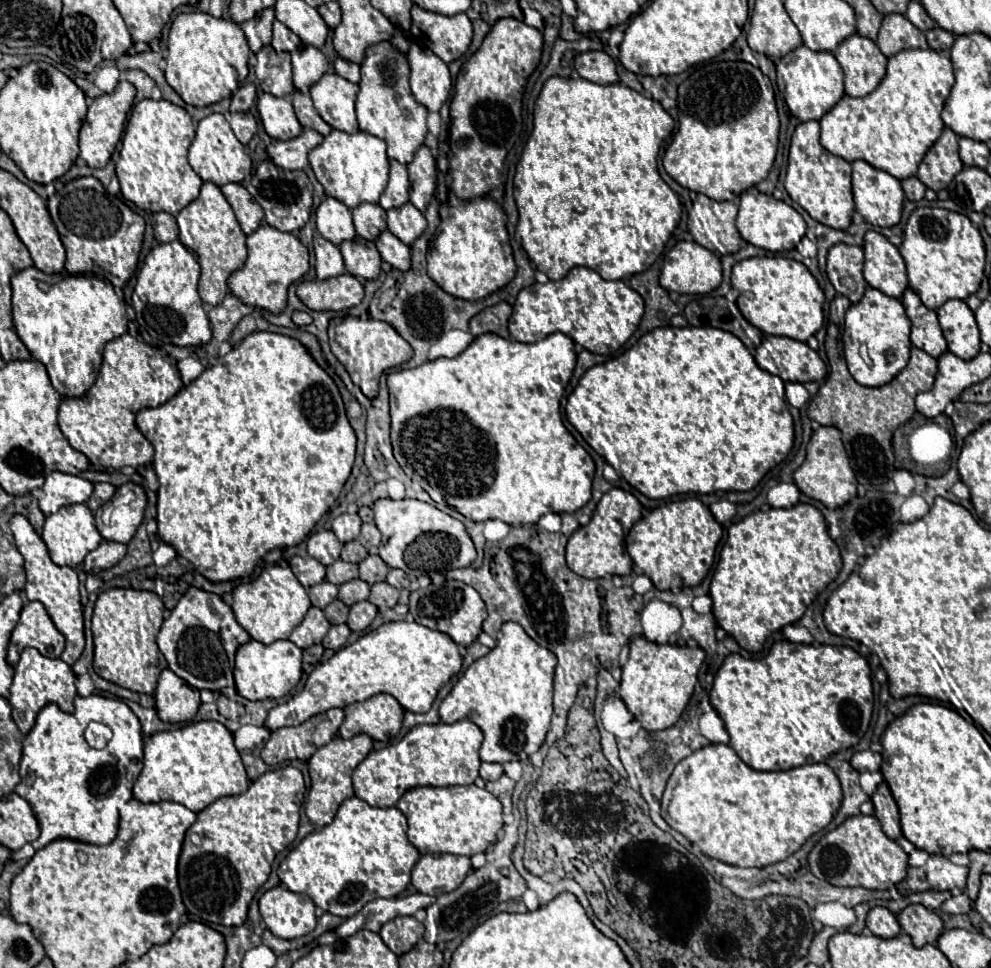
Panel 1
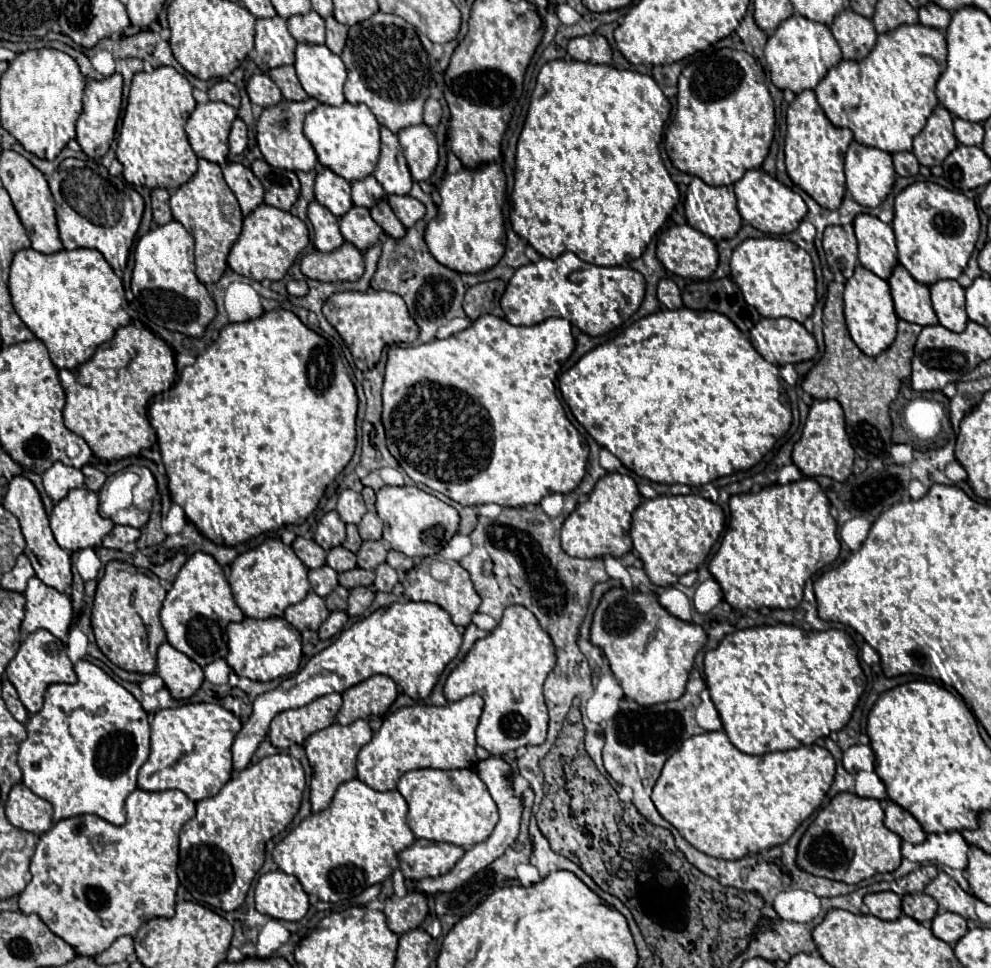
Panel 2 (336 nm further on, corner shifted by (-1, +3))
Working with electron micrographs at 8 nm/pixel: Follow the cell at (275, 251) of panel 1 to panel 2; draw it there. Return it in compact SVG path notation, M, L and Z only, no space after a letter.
M261 204L255 212L243 218L243 232L239 240L233 244L227 264L233 272L247 276L251 280L275 282L287 274L297 254L307 246L307 242L309 242L307 226L297 216L285 210Z

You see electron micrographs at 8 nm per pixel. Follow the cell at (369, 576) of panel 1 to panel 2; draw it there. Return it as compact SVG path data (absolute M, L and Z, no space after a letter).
M363 542L357 552L357 566L365 570L375 570L387 558L387 548L383 542Z

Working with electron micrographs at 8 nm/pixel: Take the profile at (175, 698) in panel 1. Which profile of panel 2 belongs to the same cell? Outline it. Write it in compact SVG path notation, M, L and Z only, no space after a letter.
M169 642L159 646L155 674L165 682L175 700L191 698L203 684L203 670Z

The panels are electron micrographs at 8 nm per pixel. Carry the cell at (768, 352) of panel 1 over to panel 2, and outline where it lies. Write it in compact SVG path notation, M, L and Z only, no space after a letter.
M761 318L749 332L753 348L771 364L799 364L817 354L815 338L791 318Z

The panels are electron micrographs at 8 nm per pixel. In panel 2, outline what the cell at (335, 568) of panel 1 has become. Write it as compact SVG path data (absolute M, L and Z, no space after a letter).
M337 546L327 552L327 566L331 566L335 572L347 572L357 566L357 558L347 548Z

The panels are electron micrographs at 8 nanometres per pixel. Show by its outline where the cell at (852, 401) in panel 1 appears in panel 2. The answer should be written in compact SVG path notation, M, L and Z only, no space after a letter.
M831 282L827 290L827 302L823 308L823 334L825 334L825 354L815 364L803 380L803 390L815 400L837 400L845 412L847 430L853 442L853 450L859 458L873 460L885 456L891 448L891 420L887 416L889 404L897 398L901 380L911 376L913 348L921 326L899 320L897 338L877 358L867 358L851 340L845 318L843 318L843 284Z

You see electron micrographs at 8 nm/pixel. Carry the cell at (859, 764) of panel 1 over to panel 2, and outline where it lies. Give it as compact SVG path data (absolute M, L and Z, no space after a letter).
M851 746L845 754L843 754L843 766L847 772L857 774L859 770L873 770L875 768L875 752L871 750L871 746Z

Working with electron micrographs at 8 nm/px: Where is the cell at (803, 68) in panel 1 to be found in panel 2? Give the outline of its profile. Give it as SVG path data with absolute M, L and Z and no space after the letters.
M801 14L787 18L773 36L769 36L765 46L765 58L771 72L771 82L779 90L791 90L795 94L803 90L813 90L833 64L841 62L841 48L825 24L811 22Z

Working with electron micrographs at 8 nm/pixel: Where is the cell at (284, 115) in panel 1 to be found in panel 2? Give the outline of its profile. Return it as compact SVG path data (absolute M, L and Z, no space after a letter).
M255 74L247 84L247 94L251 102L261 108L271 108L273 104L279 104L283 100L281 90L267 74Z

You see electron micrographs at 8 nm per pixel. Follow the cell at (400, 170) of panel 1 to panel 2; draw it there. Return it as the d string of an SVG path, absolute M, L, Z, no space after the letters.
M381 128L381 158L377 162L373 176L385 188L387 194L405 196L409 194L411 184L413 184L413 178L407 168L405 156L401 152L399 140L387 128Z

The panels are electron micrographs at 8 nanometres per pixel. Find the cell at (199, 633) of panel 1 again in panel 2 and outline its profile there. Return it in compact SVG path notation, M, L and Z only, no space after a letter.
M203 552L191 556L179 570L173 588L167 592L161 608L161 624L167 634L167 642L189 656L195 664L205 668L215 660L227 658L227 636L225 628L231 622L241 622L245 616L235 604L231 588L225 580L221 566Z

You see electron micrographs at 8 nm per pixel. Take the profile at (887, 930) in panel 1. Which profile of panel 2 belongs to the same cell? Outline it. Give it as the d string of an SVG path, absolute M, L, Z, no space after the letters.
M895 892L867 894L865 906L869 908L869 914L881 920L897 920L901 916L901 898Z

